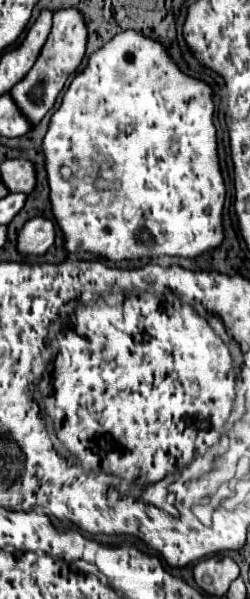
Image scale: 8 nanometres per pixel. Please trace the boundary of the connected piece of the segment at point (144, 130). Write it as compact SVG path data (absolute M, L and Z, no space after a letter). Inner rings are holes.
M124 31L118 33L110 43L106 43L102 49L98 49L90 61L88 67L74 77L70 87L66 89L62 103L58 111L52 115L48 133L44 137L42 149L46 153L46 171L50 181L50 201L54 209L54 217L58 225L64 231L64 247L66 251L84 251L94 257L104 257L110 261L122 261L122 259L142 259L142 257L158 257L158 255L180 255L180 257L198 257L204 251L212 251L218 247L224 239L222 229L222 207L224 207L224 181L218 165L218 151L216 151L216 129L212 123L214 115L214 103L212 103L212 89L188 75L184 75L166 49L142 33L136 31Z

